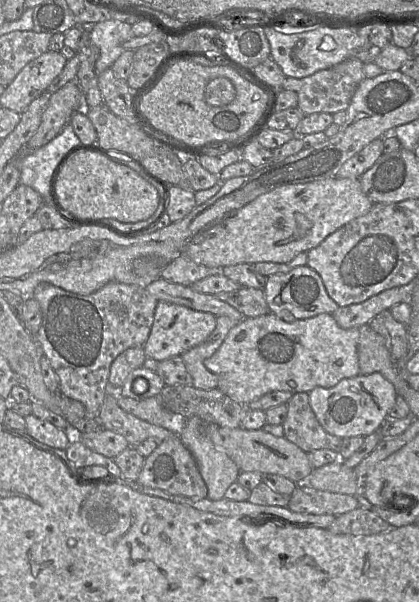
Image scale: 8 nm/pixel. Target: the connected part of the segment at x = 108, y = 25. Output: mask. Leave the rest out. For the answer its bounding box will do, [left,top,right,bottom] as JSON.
[89,17,136,74]

